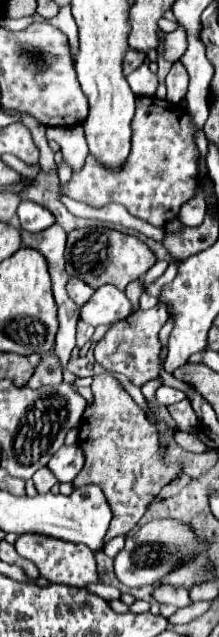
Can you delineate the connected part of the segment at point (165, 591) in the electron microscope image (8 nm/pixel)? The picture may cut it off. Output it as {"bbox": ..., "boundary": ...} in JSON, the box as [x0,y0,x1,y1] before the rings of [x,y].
{"bbox":[154,583,192,607],"boundary":[[[158,583],[156,589],[154,589],[154,597],[160,603],[166,603],[166,605],[176,605],[176,607],[190,607],[192,605],[190,593],[184,587],[174,587],[174,585]]]}

